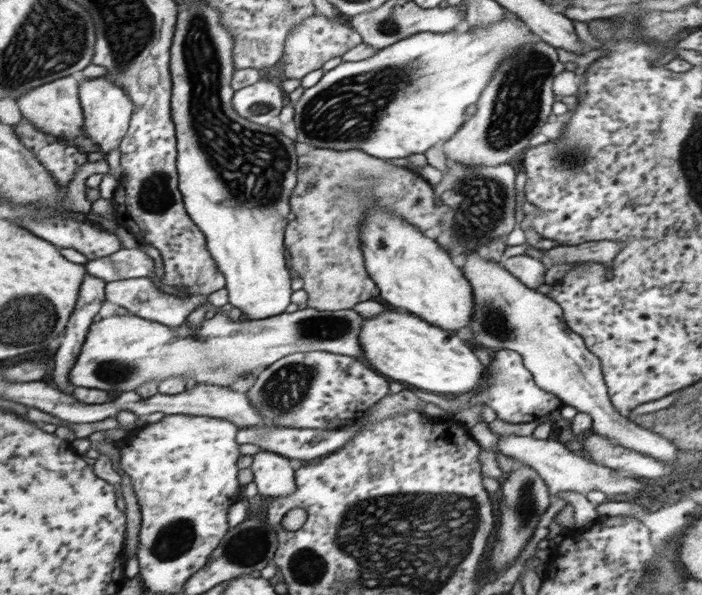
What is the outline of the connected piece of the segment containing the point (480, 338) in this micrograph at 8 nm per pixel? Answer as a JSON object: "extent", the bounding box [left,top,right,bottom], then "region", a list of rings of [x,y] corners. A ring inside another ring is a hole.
{"extent":[462,251,678,467],"region":[[[466,251],[462,268],[473,286],[475,312],[470,323],[474,342],[490,351],[514,350],[522,356],[524,366],[533,374],[539,388],[556,395],[562,405],[574,406],[577,412],[592,417],[594,432],[616,439],[616,444],[652,456],[677,467],[678,448],[673,442],[622,416],[613,406],[605,383],[604,367],[585,344],[585,338],[572,331],[565,322],[562,307],[548,294],[527,287],[501,262],[490,262],[480,252]]]}

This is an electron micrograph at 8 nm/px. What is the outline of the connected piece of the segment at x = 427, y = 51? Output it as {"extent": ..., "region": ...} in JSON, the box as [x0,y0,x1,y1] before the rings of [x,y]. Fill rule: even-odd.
{"extent":[295,10,540,160],"region":[[[507,10],[506,17],[486,27],[480,25],[466,32],[454,29],[446,33],[416,33],[376,51],[370,58],[356,62],[342,61],[336,68],[325,71],[318,83],[305,90],[297,102],[295,124],[298,140],[315,148],[362,150],[384,160],[422,154],[460,132],[460,124],[466,120],[468,113],[466,108],[480,100],[480,94],[506,58],[513,57],[522,46],[540,41],[540,36],[530,30],[517,14]]]}

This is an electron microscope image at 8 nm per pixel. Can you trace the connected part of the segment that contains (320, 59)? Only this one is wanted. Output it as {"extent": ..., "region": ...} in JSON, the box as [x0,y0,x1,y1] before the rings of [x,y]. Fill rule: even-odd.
{"extent":[284,15,363,80],"region":[[[314,15],[308,21],[298,26],[292,34],[290,34],[288,45],[286,46],[286,58],[284,60],[286,76],[288,78],[298,78],[304,80],[310,72],[323,68],[323,64],[331,58],[342,57],[348,53],[354,46],[363,41],[361,35],[354,28],[347,27],[342,24],[338,18],[331,20],[321,15]]]}

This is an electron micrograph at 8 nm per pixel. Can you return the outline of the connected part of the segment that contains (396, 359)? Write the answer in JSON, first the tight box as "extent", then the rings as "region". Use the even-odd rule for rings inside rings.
{"extent":[360,310,486,398],"region":[[[384,310],[378,317],[365,319],[360,338],[366,361],[406,387],[466,398],[466,392],[474,392],[474,386],[478,390],[486,385],[486,368],[456,332],[433,326],[410,313]]]}

